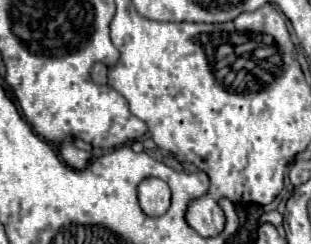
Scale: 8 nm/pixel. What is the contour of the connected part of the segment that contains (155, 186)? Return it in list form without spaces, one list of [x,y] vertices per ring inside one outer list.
[[[147,178],[139,184],[139,204],[147,216],[161,216],[171,206],[171,190],[159,178]]]

